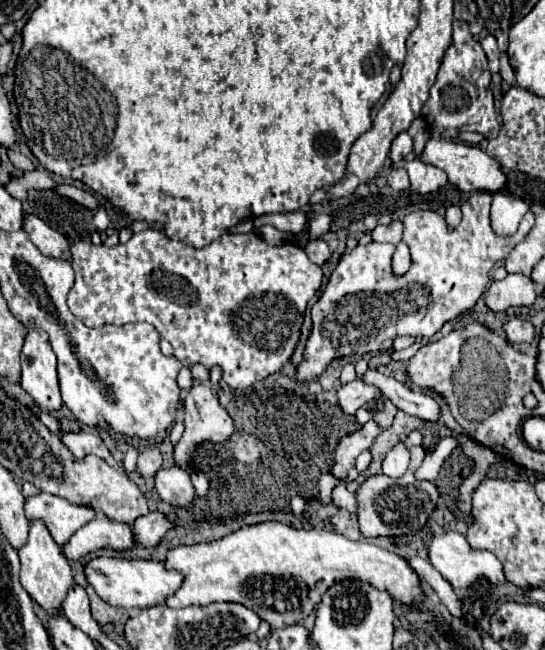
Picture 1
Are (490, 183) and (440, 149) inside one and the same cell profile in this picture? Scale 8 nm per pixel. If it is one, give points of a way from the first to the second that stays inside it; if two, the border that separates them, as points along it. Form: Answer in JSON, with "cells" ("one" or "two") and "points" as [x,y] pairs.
{"cells":"one","points":[[467,164]]}

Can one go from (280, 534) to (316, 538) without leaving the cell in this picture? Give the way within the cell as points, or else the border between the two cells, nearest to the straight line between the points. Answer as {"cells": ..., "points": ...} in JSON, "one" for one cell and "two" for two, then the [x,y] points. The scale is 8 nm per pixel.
{"cells":"one","points":[[298,540]]}

